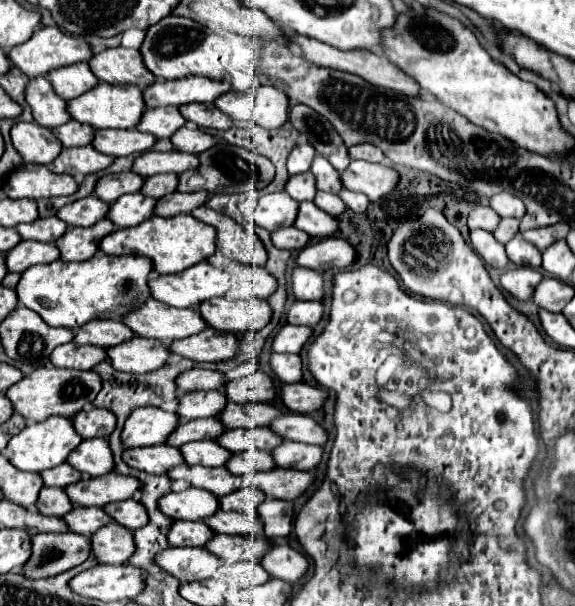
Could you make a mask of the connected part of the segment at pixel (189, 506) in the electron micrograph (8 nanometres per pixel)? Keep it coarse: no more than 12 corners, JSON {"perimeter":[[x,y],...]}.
{"perimeter":[[190,487],[158,501],[164,515],[202,521],[220,509],[218,497]]}

